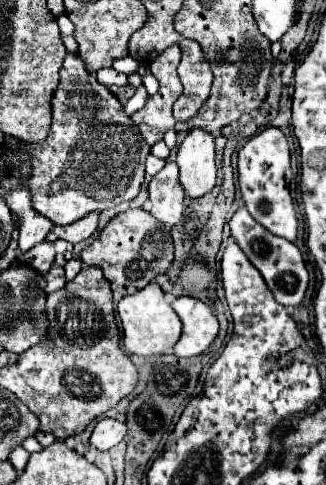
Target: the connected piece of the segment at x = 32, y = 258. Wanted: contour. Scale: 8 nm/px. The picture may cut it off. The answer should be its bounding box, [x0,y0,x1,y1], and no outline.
[16,242,56,274]

